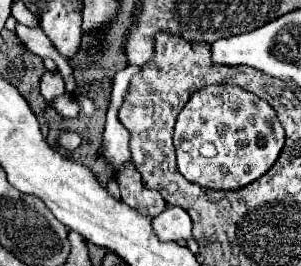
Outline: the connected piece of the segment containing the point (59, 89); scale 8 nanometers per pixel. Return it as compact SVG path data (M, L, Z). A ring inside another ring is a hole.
M58 72L45 73L41 79L41 95L45 97L47 103L53 103L57 97L65 95L65 83Z

